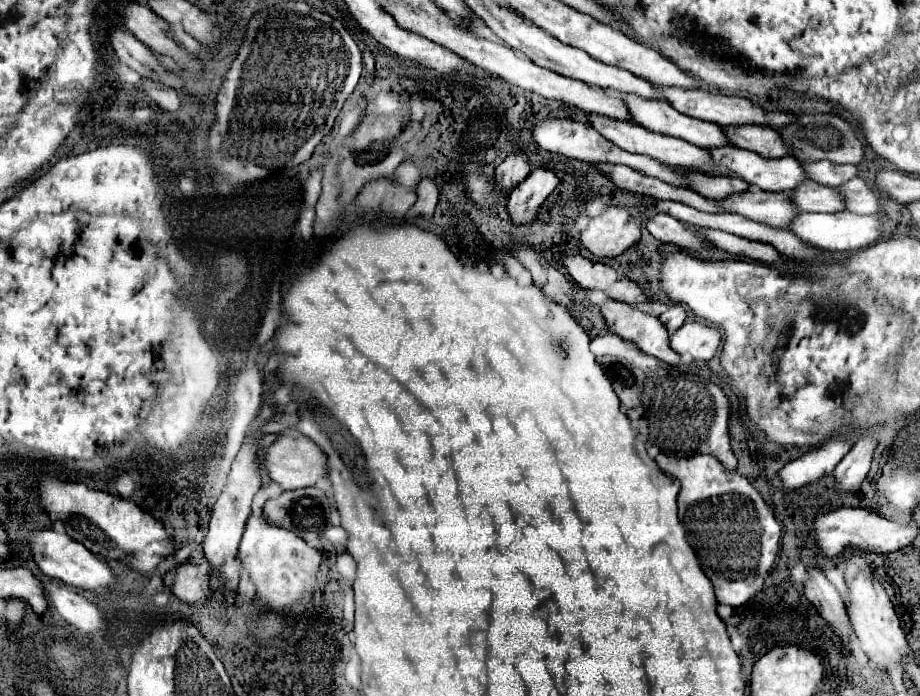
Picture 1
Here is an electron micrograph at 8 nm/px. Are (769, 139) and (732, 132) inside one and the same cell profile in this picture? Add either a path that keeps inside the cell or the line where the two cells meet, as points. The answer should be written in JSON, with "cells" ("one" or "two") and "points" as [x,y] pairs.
{"cells":"one","points":[[751,133]]}

